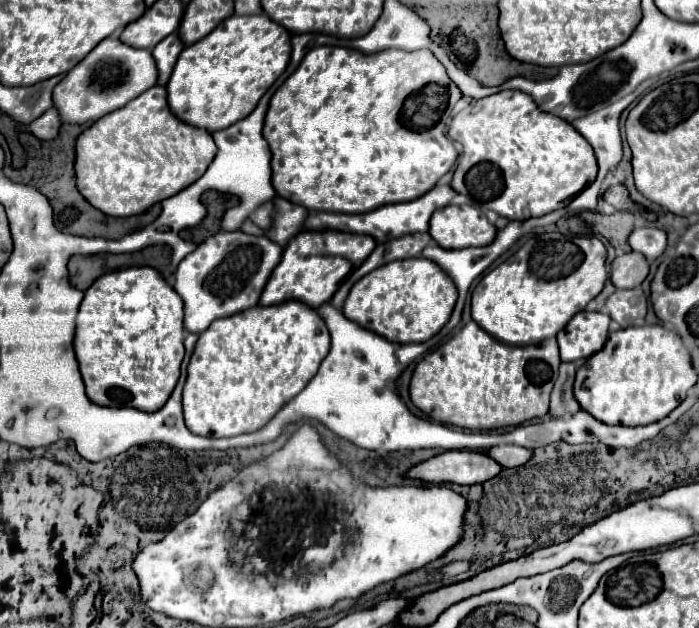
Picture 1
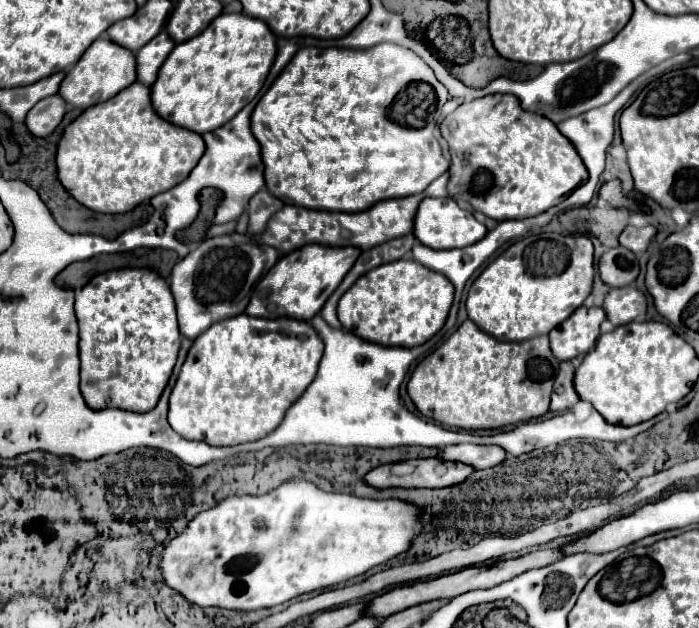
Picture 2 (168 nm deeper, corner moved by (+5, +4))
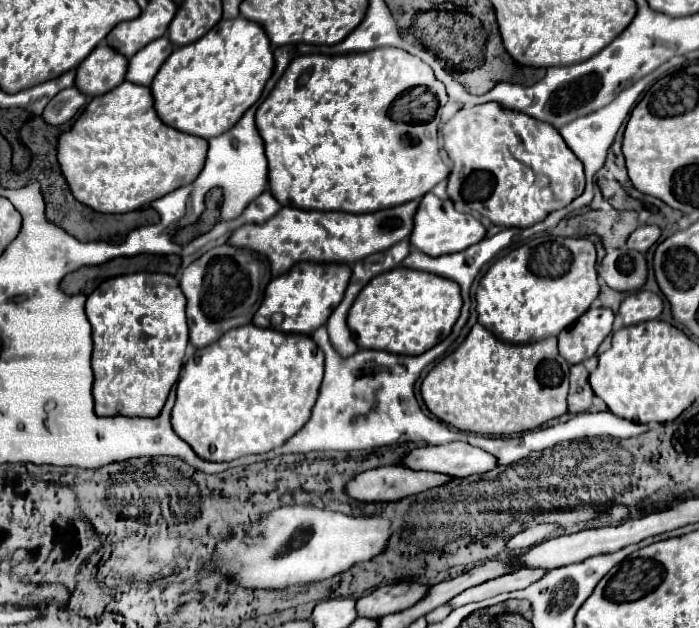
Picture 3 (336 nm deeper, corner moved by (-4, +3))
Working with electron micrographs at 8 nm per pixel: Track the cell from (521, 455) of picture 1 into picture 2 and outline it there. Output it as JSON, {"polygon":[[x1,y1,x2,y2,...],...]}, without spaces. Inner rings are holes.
{"polygon":[[461,443,461,445,447,445,439,459,443,461,457,461,471,465,473,469,487,469,499,465,507,453,497,445,473,445,473,443]]}

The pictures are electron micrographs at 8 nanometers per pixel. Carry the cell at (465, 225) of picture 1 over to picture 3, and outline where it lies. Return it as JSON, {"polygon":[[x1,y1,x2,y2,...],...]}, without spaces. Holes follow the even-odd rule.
{"polygon":[[432,192,422,198,414,216,414,230,410,234,410,242,414,248,428,256,442,256,466,250,468,246,478,244,482,238,486,238,486,228,480,224,480,220,466,212,458,212,450,200,442,200]]}

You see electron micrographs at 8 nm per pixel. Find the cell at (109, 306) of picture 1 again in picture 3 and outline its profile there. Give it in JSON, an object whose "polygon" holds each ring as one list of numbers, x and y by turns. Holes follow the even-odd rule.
{"polygon":[[136,272,104,280,86,300,86,316,92,324,92,370,94,370,94,412,98,416,148,416,154,418,166,404,172,386,180,378,188,346,188,324,184,294,178,278,158,272]]}

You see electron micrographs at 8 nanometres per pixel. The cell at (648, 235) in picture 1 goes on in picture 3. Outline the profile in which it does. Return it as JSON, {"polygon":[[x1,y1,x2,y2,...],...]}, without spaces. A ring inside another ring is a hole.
{"polygon":[[638,226,634,230,634,234,630,234,630,238,628,238,628,246,632,250,646,254,650,250,650,246,654,246,658,242,658,238,660,238,658,226]]}

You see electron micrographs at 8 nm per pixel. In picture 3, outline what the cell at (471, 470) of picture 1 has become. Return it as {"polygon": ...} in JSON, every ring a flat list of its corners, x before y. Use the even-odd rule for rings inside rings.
{"polygon":[[404,464,374,468,358,474,346,484,352,498,360,502,390,502,426,492,430,488,452,482,452,476,424,470,410,470]]}

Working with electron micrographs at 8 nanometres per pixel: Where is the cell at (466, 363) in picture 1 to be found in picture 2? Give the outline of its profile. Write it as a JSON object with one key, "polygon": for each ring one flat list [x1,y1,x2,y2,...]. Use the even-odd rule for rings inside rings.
{"polygon":[[467,319,441,347,415,367,407,391,425,417,443,425,467,431,501,429,549,411,557,369,559,361,549,349,547,335,521,343,501,343]]}

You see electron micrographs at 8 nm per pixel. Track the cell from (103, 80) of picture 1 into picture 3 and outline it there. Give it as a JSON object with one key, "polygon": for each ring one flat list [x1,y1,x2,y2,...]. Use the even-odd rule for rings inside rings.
{"polygon":[[102,42,78,66,76,88,88,98,102,96,126,80,126,70,128,60]]}

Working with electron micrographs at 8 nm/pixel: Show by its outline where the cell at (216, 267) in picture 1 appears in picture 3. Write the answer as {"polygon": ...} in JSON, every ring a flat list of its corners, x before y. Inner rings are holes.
{"polygon":[[220,244,210,248,198,260,184,268,180,288,186,296,190,344,194,348,204,348,216,342,230,328,252,322,252,316,256,314,264,294,260,288,262,268,264,260,256,252,236,248,232,244]]}

